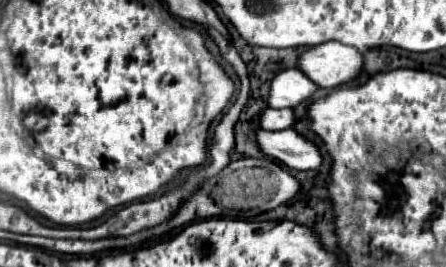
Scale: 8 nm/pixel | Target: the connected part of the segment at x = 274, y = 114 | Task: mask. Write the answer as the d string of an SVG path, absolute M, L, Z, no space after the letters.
M266 108L260 116L262 130L284 130L284 128L290 128L292 124L294 124L292 108L282 108L282 110Z

